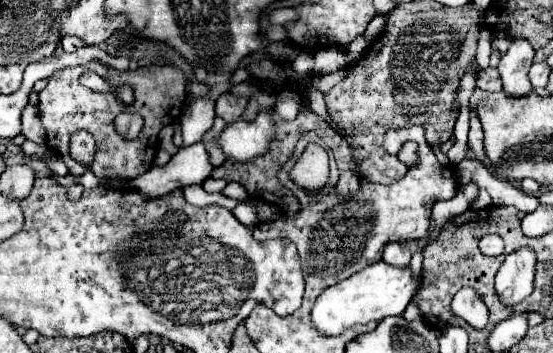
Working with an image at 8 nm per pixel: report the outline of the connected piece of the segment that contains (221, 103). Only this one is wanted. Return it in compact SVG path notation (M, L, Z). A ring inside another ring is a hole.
M225 94L217 100L217 116L221 116L225 122L233 124L239 118L239 112L247 106L245 96L235 96L235 94Z

